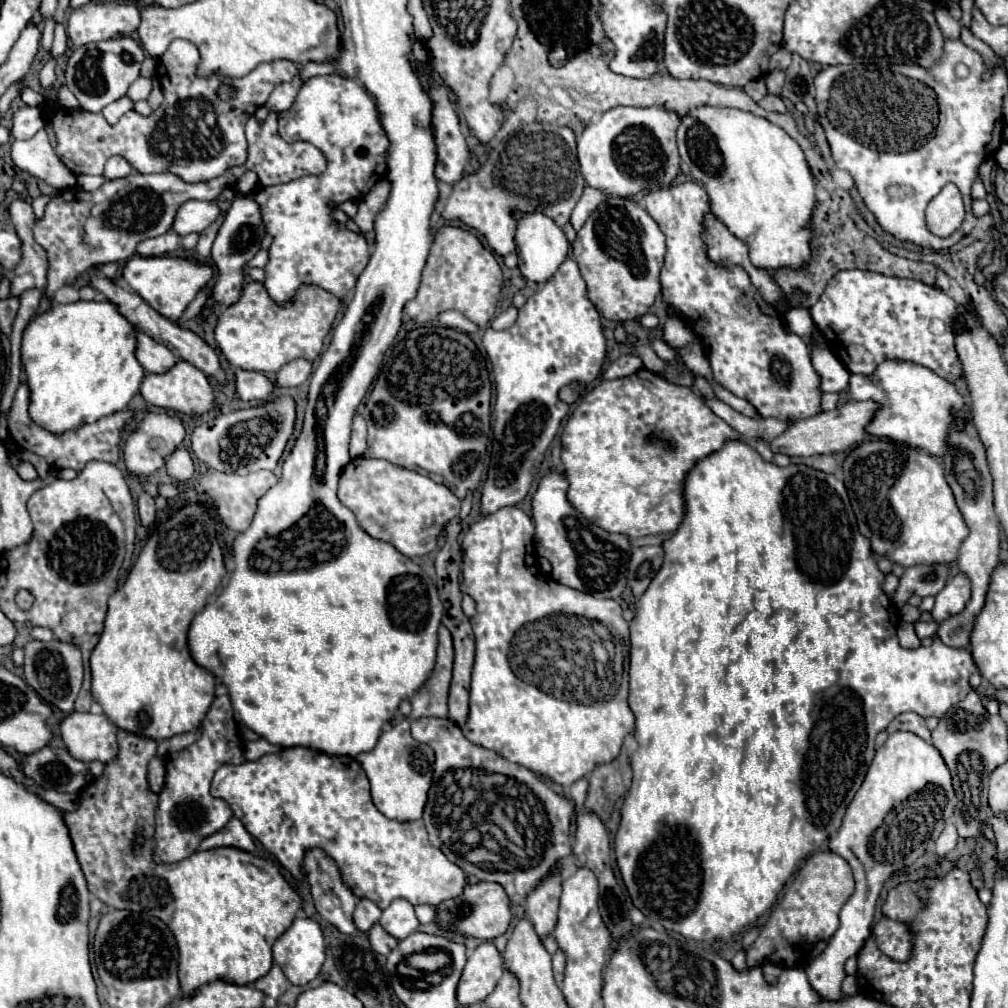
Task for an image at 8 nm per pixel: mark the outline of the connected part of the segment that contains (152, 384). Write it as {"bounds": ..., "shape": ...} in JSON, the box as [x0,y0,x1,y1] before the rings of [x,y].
{"bounds":[140,362,216,416],"shape":[[[180,362],[166,374],[146,374],[144,382],[140,386],[140,394],[144,396],[146,402],[150,402],[154,406],[174,410],[180,414],[188,414],[188,416],[208,414],[216,406],[214,390],[212,390],[208,378],[200,370],[196,370],[190,362]]]}

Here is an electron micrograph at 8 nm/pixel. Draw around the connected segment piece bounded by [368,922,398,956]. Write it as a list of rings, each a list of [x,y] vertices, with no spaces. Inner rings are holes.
[[[376,922],[376,924],[372,926],[372,930],[368,932],[368,940],[370,940],[372,950],[378,952],[378,954],[384,954],[384,956],[386,956],[390,950],[394,950],[396,944],[398,944],[398,940],[392,938],[392,936],[380,926],[380,922]]]

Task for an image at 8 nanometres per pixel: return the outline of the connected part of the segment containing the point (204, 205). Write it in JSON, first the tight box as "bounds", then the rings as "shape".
{"bounds":[174,200,220,236],"shape":[[[188,200],[178,208],[174,230],[180,236],[186,236],[190,232],[202,232],[210,224],[216,222],[220,216],[220,204],[218,202],[200,202],[200,200]]]}

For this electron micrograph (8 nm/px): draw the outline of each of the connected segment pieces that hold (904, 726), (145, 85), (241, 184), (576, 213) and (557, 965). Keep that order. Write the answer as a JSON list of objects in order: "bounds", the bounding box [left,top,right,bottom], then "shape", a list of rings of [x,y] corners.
[{"bounds":[886,712,932,742],"shape":[[[904,712],[900,716],[896,716],[890,726],[886,728],[888,734],[892,732],[898,732],[898,730],[908,730],[908,732],[914,732],[918,734],[920,738],[924,738],[926,742],[932,742],[932,736],[930,736],[930,730],[926,728],[926,720],[914,712]]]},{"bounds":[126,76,150,102],"shape":[[[140,76],[140,78],[128,88],[128,94],[126,94],[126,96],[128,96],[132,102],[138,102],[138,100],[146,100],[148,94],[150,94],[150,80]]]},{"bounds":[234,172,258,194],"shape":[[[244,172],[244,174],[238,178],[238,182],[236,182],[234,188],[236,188],[240,194],[248,194],[248,192],[256,190],[256,188],[258,188],[258,178],[256,178],[256,174],[254,174],[254,172]]]},{"bounds":[570,186,602,230],"shape":[[[590,186],[584,188],[584,194],[582,194],[580,202],[576,204],[576,208],[572,210],[572,216],[570,216],[570,224],[574,226],[574,230],[582,228],[582,224],[586,222],[586,218],[590,216],[590,212],[596,210],[596,206],[600,204],[600,200],[602,200],[602,192],[592,190]]]},{"bounds":[552,948,566,986],"shape":[[[560,948],[552,956],[552,964],[554,964],[554,980],[560,986],[562,978],[564,978],[564,966],[566,966],[566,954]]]}]

